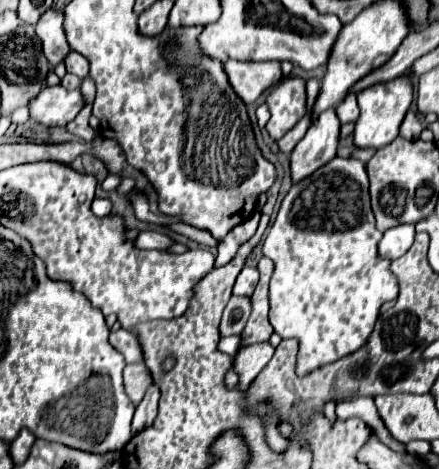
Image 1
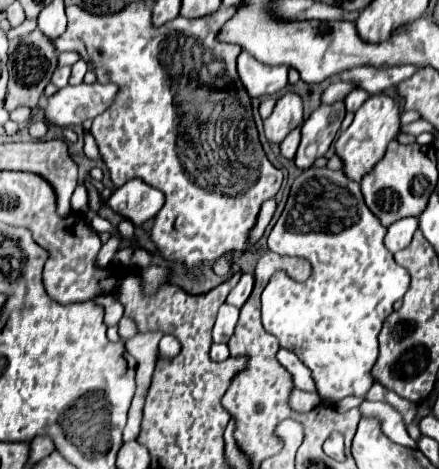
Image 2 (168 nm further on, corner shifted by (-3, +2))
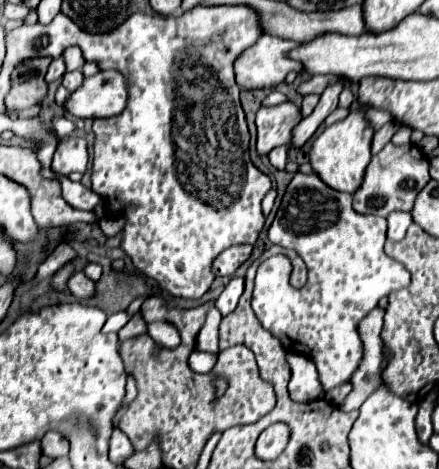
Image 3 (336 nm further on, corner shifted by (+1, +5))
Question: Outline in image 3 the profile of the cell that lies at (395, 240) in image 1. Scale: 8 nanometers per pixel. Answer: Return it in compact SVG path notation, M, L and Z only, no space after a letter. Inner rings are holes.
M392 212L386 220L388 220L388 238L390 240L402 240L408 226L412 224L410 212Z

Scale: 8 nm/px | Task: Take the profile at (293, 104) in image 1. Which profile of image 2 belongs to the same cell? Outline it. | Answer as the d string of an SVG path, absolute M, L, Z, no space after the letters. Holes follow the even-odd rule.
M286 91L274 105L272 115L264 121L266 139L272 143L282 143L286 133L302 123L302 99L294 91Z

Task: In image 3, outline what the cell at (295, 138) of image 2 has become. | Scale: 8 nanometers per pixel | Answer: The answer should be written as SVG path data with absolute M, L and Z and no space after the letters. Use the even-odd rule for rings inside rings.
M278 146L278 148L274 148L270 154L268 154L268 158L270 158L270 164L276 168L276 170L284 170L284 166L286 166L286 146Z

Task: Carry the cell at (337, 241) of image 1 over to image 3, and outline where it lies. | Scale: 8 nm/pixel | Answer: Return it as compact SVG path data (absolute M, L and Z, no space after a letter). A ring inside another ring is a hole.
M294 174L282 204L276 212L272 226L268 228L268 238L272 244L292 248L300 254L308 268L308 282L304 288L296 290L290 284L290 260L288 258L268 258L260 264L256 272L256 284L252 292L252 308L260 324L270 330L288 352L304 354L314 360L320 382L324 390L332 390L350 380L352 372L358 368L362 358L362 342L358 336L358 322L378 306L378 300L394 290L406 288L410 284L410 272L384 254L386 242L386 218L364 216L352 210L352 194L336 192L328 188L316 174Z

